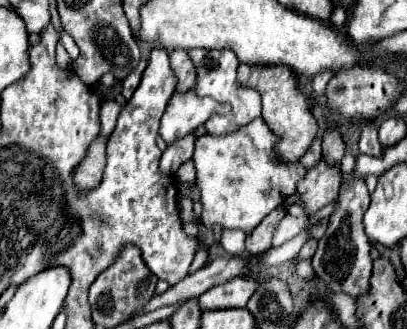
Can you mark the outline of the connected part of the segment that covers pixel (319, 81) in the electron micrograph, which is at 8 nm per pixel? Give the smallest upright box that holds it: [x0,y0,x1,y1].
[312,70,332,94]

